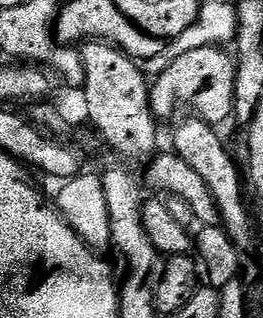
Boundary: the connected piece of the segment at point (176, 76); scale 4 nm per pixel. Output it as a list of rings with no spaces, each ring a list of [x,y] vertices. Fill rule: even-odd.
[[[222,47],[192,49],[192,53],[176,57],[157,75],[150,88],[150,109],[155,120],[172,118],[178,111],[178,103],[191,107],[197,118],[211,125],[229,120],[234,113],[235,64],[231,52]]]

